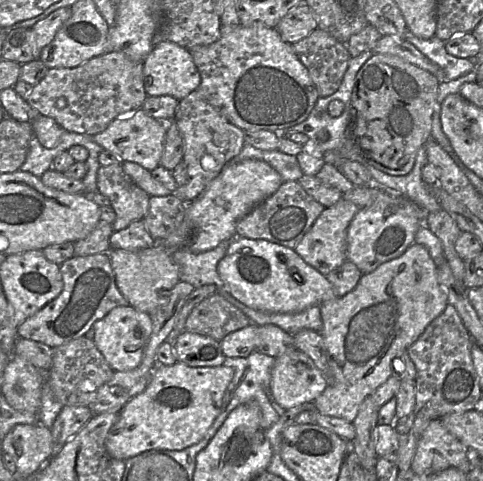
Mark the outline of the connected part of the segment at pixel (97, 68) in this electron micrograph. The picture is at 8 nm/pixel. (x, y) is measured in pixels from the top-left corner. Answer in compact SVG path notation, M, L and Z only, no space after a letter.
M112 51L94 57L74 68L51 68L35 86L26 102L41 115L53 118L69 132L93 136L104 131L118 117L140 109L148 95L143 86L142 63L135 62L123 52Z

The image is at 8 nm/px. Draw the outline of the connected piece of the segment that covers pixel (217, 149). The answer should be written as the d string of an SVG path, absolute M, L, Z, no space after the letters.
M198 90L179 100L173 121L183 140L182 162L186 165L188 180L172 194L188 204L195 200L206 185L240 153L245 144L244 132L230 123L215 107L209 104Z

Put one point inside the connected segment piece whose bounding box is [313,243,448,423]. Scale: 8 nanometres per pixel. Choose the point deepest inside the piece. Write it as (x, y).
(363, 331)

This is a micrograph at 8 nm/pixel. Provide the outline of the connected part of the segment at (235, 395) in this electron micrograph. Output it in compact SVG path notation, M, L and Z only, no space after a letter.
M258 351L246 358L228 358L225 366L234 370L234 377L225 393L219 417L226 417L238 406L257 403L261 410L261 427L266 430L279 419L270 403L271 371L275 358Z

